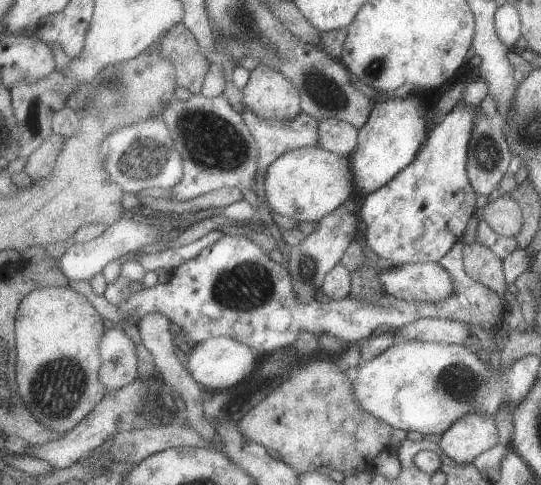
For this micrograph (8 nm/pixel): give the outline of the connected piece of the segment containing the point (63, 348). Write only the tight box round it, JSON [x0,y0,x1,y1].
[16,287,109,436]

